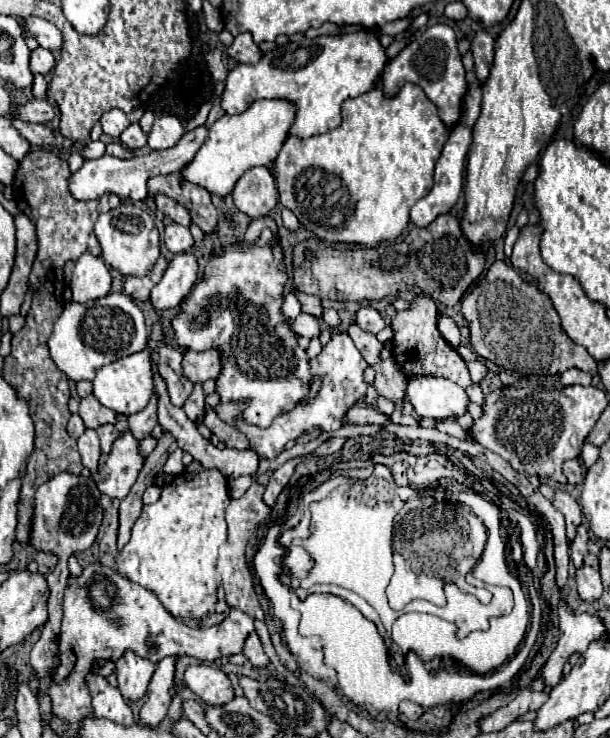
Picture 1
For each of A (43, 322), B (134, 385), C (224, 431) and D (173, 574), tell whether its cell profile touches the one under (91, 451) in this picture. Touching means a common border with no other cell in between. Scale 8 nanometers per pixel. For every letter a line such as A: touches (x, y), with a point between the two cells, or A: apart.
A: touches (79, 454)
B: apart
C: apart
D: apart

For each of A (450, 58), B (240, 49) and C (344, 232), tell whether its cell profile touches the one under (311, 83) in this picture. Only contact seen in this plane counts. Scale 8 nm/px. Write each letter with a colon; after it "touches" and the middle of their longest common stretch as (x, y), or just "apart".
A: touches (383, 69)
B: touches (252, 63)
C: touches (340, 115)

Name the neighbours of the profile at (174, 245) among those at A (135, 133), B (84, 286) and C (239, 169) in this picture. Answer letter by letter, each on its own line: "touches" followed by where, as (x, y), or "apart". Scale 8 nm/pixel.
A: apart
B: apart
C: apart

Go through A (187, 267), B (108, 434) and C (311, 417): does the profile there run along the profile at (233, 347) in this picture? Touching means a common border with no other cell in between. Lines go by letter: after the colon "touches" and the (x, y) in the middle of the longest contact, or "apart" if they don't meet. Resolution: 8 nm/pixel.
A: touches (187, 295)
B: apart
C: touches (255, 425)

